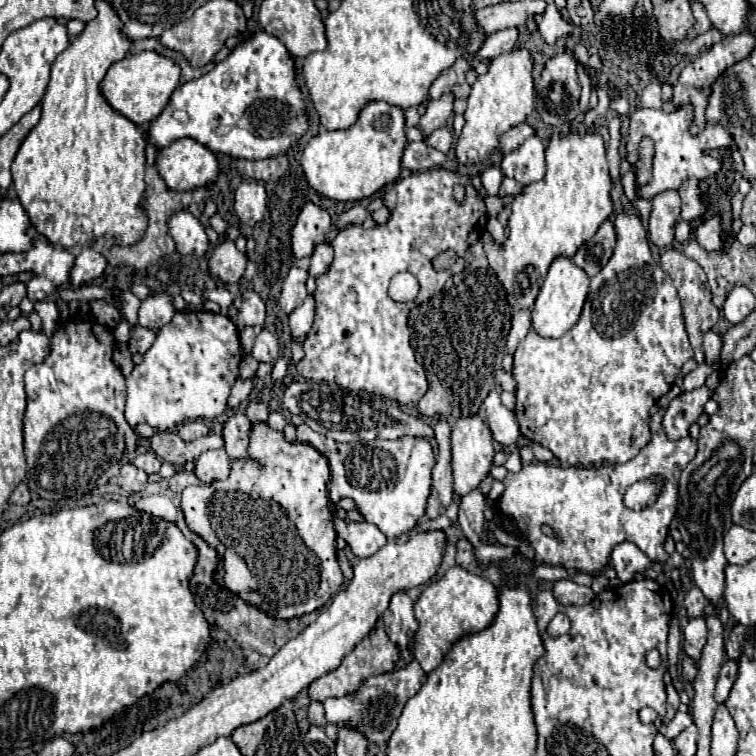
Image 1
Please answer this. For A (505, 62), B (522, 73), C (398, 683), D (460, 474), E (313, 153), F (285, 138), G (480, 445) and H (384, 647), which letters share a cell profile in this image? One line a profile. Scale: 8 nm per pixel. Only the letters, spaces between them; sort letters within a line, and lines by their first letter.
A B
C
D G
E
F
H

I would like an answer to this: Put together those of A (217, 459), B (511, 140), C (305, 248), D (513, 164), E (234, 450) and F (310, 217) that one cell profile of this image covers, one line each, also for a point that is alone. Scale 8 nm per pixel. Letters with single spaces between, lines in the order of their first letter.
A
B
C F
D
E

